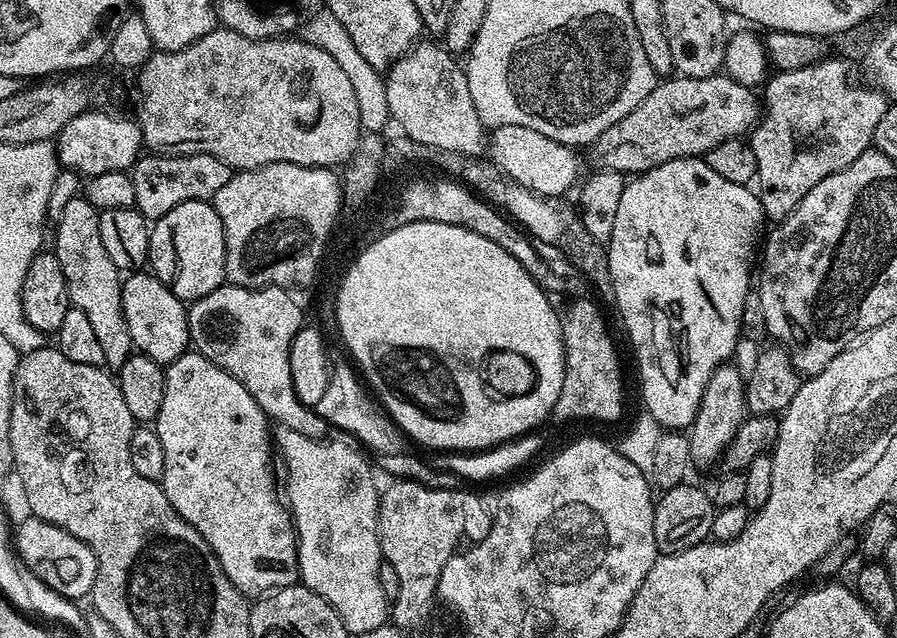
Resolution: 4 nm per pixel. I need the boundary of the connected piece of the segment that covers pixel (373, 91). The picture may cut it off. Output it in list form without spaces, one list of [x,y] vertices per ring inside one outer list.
[[[321,10],[304,21],[302,39],[307,44],[318,46],[326,54],[330,54],[330,58],[334,58],[334,62],[338,62],[338,66],[342,66],[346,78],[350,78],[350,86],[354,86],[354,99],[358,102],[361,129],[368,134],[383,133],[383,128],[390,124],[386,86],[384,85],[385,77],[376,72],[374,66],[370,66],[370,62],[366,62],[366,58],[362,58],[362,54],[358,54],[358,46],[354,46],[354,38],[350,38],[350,34],[346,34],[346,26],[342,26],[342,22],[338,22],[338,18],[334,18],[334,14]]]

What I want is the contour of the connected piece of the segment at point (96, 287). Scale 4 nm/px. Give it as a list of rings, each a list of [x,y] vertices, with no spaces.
[[[83,195],[70,197],[61,206],[60,217],[56,220],[54,251],[62,266],[62,274],[66,274],[71,307],[86,314],[102,346],[104,364],[109,369],[119,370],[134,355],[134,345],[122,310],[122,272],[114,266],[110,254],[106,254],[100,229],[100,213],[101,209],[94,207]]]

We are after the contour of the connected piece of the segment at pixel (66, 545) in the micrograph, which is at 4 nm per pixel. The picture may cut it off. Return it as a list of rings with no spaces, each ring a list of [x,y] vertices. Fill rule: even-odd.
[[[29,515],[14,532],[14,548],[28,563],[27,569],[53,591],[75,602],[82,601],[92,591],[96,581],[96,555],[86,542],[70,534],[62,526],[51,524],[38,516]]]

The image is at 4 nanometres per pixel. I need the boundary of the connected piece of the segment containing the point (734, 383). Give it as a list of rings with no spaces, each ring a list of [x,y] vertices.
[[[735,363],[719,364],[710,374],[710,382],[706,382],[706,390],[702,390],[702,402],[698,402],[698,414],[694,414],[692,427],[686,435],[690,442],[689,461],[693,469],[708,468],[717,463],[726,446],[738,434],[738,426],[746,419],[745,409],[745,377],[736,369]]]

